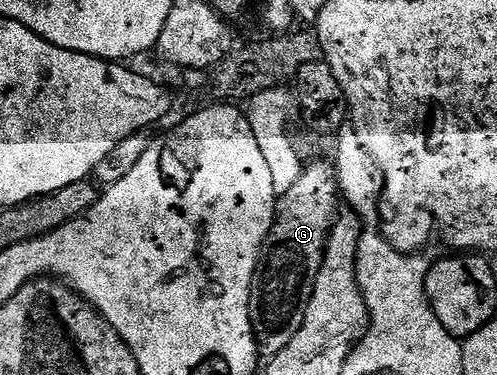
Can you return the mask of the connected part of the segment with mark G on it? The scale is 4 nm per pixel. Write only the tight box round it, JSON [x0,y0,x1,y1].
[250,159,340,358]

